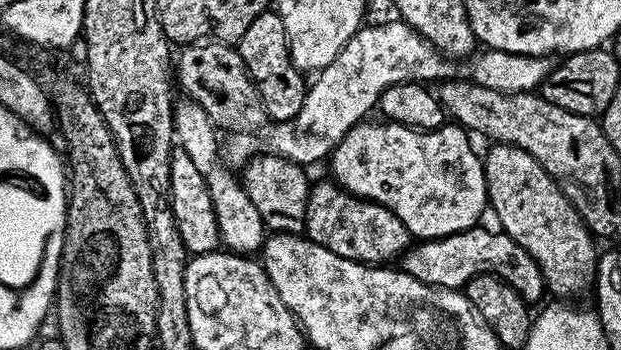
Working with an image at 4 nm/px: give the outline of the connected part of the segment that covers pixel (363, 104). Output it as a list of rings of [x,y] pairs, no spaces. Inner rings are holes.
[[[392,20],[382,25],[366,24],[357,30],[330,65],[316,74],[317,82],[306,88],[303,107],[299,107],[297,114],[289,121],[270,124],[260,134],[268,152],[302,167],[309,167],[312,161],[324,162],[347,131],[370,116],[369,108],[372,110],[376,106],[387,87],[400,81],[440,83],[458,76],[456,60],[434,49],[428,39],[405,21]]]

